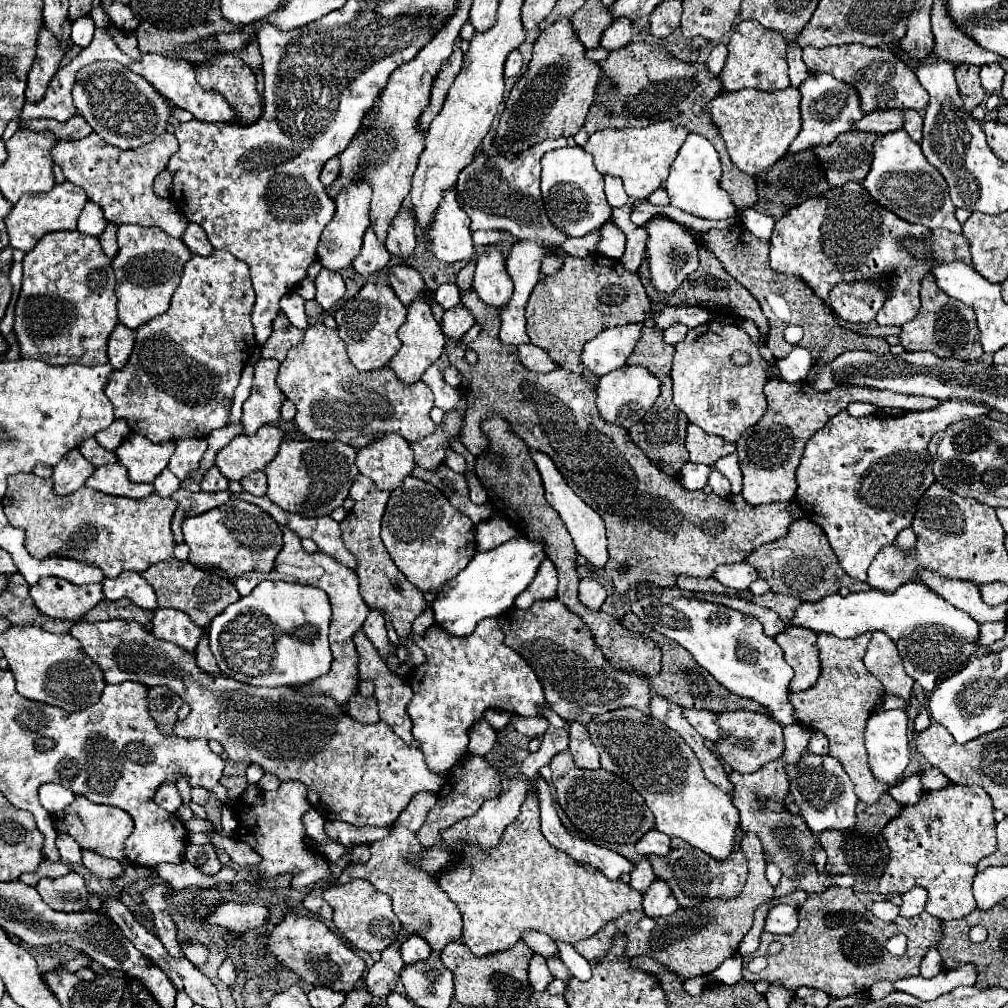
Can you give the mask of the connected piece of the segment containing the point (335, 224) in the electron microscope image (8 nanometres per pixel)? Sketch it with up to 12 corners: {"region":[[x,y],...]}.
{"region":[[345,187],[319,241],[319,263],[349,267],[369,227],[371,187]]}

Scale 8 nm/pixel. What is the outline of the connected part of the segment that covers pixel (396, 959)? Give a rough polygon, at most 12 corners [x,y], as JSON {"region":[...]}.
{"region":[[401,935],[367,971],[373,995],[389,995],[403,969]]}

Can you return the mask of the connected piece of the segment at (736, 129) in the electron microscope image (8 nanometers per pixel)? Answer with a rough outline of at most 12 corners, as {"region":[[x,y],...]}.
{"region":[[723,91],[707,103],[727,153],[767,171],[801,131],[801,93]]}

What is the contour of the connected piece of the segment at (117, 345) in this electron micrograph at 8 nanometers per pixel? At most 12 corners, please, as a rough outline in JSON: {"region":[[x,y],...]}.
{"region":[[119,323],[107,349],[113,369],[125,367],[135,331]]}

